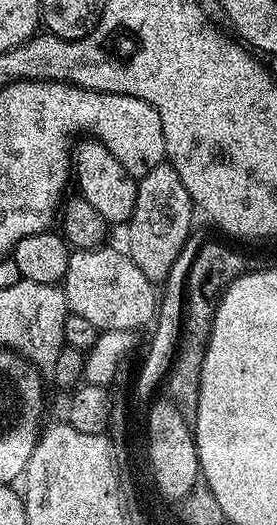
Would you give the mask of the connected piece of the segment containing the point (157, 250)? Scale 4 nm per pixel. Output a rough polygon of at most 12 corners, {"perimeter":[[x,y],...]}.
{"perimeter":[[167,162],[136,185],[128,257],[163,283],[194,203]]}

